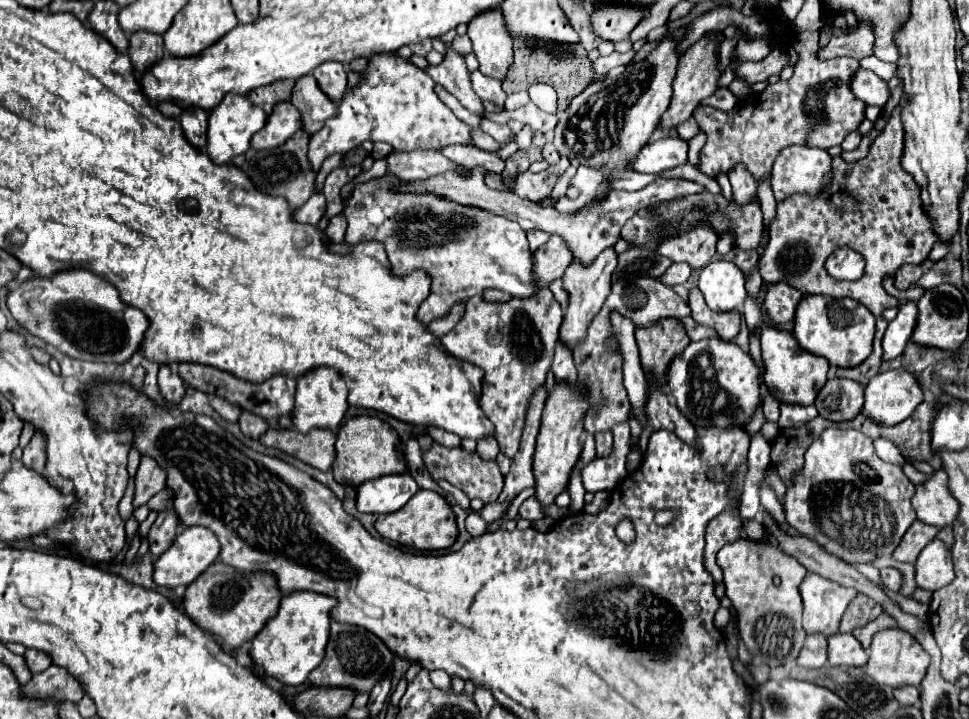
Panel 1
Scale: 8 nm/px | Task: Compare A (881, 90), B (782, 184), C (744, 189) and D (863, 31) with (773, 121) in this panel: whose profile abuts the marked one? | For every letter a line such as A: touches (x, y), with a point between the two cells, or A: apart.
A: touches (853, 92)
B: touches (791, 145)
C: touches (747, 170)
D: touches (834, 57)

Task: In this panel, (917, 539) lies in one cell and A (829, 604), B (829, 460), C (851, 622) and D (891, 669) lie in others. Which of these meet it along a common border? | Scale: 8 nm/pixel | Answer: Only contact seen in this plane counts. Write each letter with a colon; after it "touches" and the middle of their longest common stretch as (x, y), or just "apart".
A: apart
B: touches (903, 537)
C: apart
D: apart

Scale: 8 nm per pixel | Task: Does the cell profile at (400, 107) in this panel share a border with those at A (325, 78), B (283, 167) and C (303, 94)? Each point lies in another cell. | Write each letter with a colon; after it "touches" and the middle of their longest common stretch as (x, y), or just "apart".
A: touches (342, 96)
B: touches (306, 157)
C: touches (326, 120)

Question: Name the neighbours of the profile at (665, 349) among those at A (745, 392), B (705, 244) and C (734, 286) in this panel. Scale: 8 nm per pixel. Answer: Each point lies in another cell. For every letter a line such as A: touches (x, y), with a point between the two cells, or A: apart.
A: touches (671, 363)
B: apart
C: apart

